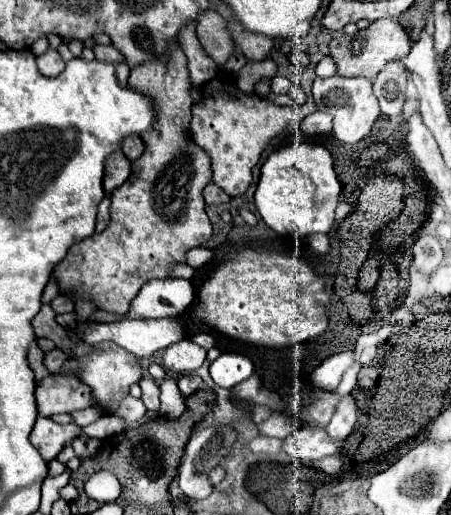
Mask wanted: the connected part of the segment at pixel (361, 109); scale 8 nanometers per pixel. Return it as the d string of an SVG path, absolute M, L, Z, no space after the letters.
M333 75L327 79L317 77L313 99L319 111L333 115L333 135L347 145L353 145L363 137L367 137L373 123L379 117L379 113L371 113L371 107L377 105L377 97L373 95L373 83L363 77L349 77L349 79L339 75Z

